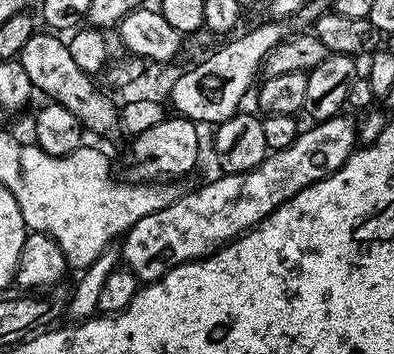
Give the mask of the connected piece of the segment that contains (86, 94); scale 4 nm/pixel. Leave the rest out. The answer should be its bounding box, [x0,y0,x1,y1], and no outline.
[17,31,120,133]

